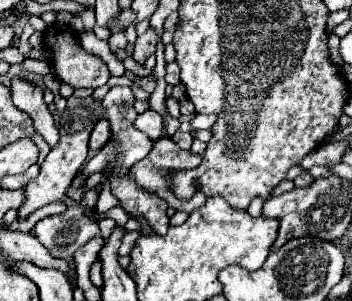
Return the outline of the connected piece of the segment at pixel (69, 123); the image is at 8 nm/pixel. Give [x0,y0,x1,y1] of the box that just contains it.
[19,96,105,218]

